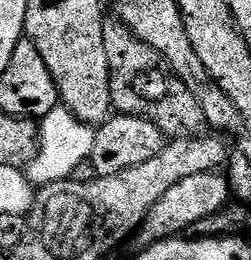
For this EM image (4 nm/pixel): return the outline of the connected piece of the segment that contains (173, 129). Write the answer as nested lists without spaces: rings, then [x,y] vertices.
[[[119,17],[103,21],[103,45],[109,58],[109,88],[113,111],[151,121],[169,139],[195,139],[206,130],[203,105],[155,49],[137,37]]]

